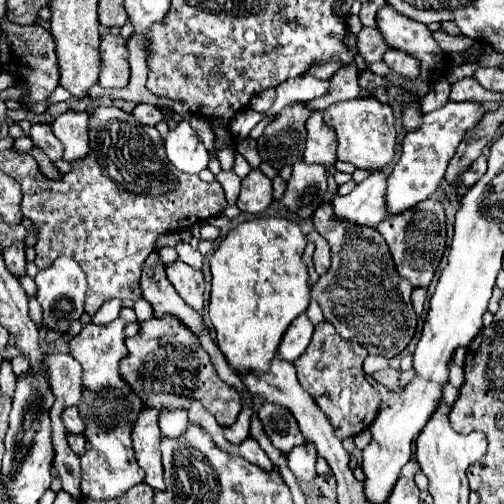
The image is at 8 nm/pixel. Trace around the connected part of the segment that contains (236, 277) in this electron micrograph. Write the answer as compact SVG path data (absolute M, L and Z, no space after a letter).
M258 218L238 224L226 234L218 250L210 258L212 268L212 294L210 294L210 322L216 330L216 344L224 354L228 366L236 374L268 372L270 362L276 358L280 340L290 322L306 312L310 302L308 268L302 262L306 240L302 230L286 218Z

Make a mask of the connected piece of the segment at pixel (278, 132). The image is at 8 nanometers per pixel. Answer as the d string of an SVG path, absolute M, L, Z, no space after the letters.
M302 102L288 104L258 138L260 158L276 170L302 160L306 142L306 120L312 116L312 112L314 110Z

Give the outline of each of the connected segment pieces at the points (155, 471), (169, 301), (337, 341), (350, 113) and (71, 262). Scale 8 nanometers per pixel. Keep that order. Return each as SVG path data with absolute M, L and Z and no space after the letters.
M144 408L142 416L138 416L134 430L132 430L132 448L136 462L146 472L146 484L154 490L164 490L162 478L162 460L158 452L158 410Z
M152 252L142 268L142 278L140 278L140 290L142 298L148 300L154 308L154 316L164 316L164 314L174 314L186 324L194 334L200 334L200 330L206 330L202 318L198 312L194 312L180 296L174 292L174 286L166 280L164 264L160 262L158 254Z
M324 320L316 326L306 352L294 360L298 382L314 398L314 402L320 404L320 410L328 416L340 440L366 430L378 414L380 394L368 384L362 370L366 356L366 348L362 348L358 342L344 340L340 334L336 334L334 326Z
M356 98L346 102L336 102L324 110L324 124L336 132L338 140L338 160L352 162L356 168L378 170L394 158L396 128L392 108L378 102L376 98Z
M58 256L46 270L40 270L36 276L38 286L38 302L44 310L44 324L50 330L62 330L70 326L72 320L80 318L84 312L84 294L86 294L86 274L82 272L80 264L70 256Z

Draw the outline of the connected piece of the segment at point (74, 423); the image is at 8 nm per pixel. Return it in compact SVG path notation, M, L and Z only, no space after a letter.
M68 406L68 408L64 408L64 412L62 412L62 424L66 426L66 430L70 430L70 432L84 432L84 422L82 422L82 418L78 416L78 410L74 408L74 406Z

